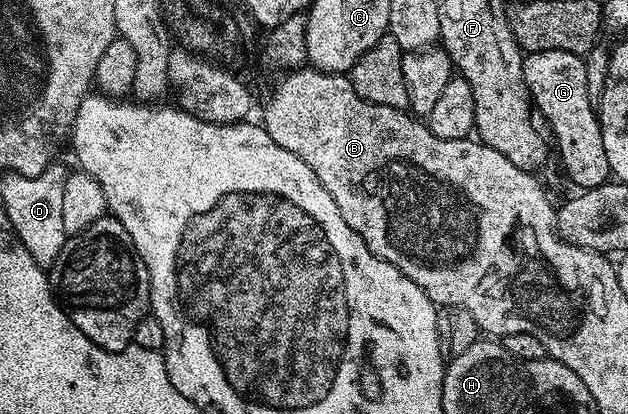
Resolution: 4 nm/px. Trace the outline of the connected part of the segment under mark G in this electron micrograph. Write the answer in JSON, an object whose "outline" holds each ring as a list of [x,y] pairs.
{"outline":[[[538,51],[524,58],[524,82],[535,108],[548,120],[552,128],[554,149],[560,152],[560,161],[568,177],[583,191],[598,188],[609,180],[610,170],[606,147],[602,147],[602,131],[597,106],[592,105],[586,87],[584,57],[570,51]]]}

